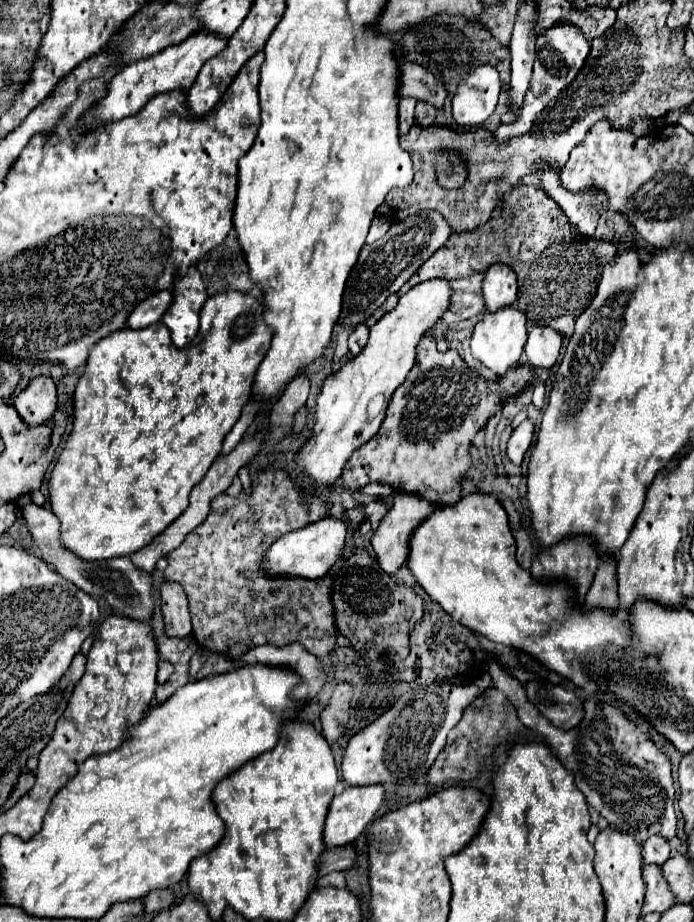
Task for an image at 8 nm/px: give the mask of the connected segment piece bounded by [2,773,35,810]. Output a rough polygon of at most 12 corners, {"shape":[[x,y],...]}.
{"shape":[[24,773],[18,779],[16,789],[2,807],[9,810],[16,805],[20,797],[24,797],[35,777],[32,773]]}

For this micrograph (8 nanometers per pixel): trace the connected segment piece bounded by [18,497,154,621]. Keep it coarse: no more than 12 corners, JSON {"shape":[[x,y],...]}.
{"shape":[[30,497],[22,517],[40,557],[92,597],[136,621],[154,611],[152,575],[128,557],[82,561],[60,521]]}

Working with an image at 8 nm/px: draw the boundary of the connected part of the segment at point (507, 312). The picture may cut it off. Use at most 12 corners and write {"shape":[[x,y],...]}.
{"shape":[[514,307],[484,313],[472,355],[496,375],[516,367],[526,317]]}

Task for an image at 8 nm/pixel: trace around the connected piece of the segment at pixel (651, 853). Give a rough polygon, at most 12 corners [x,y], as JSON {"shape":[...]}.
{"shape":[[662,835],[642,845],[644,865],[664,865],[670,845]]}

